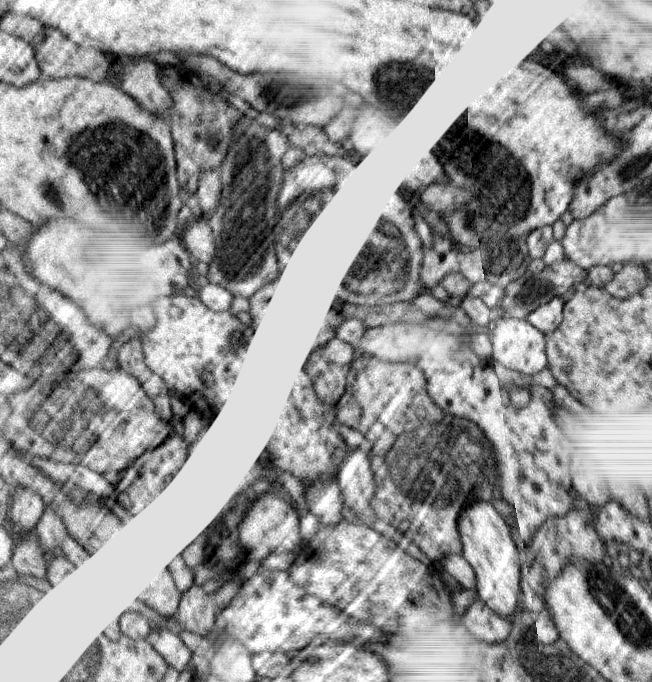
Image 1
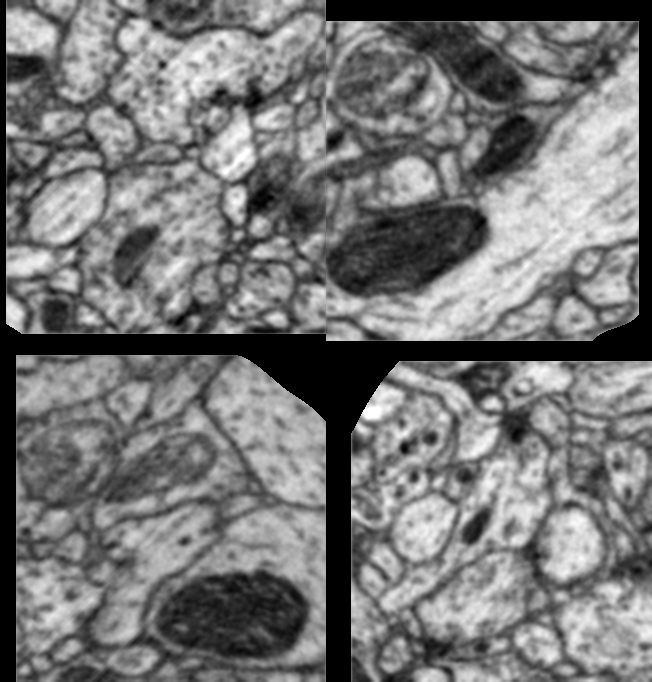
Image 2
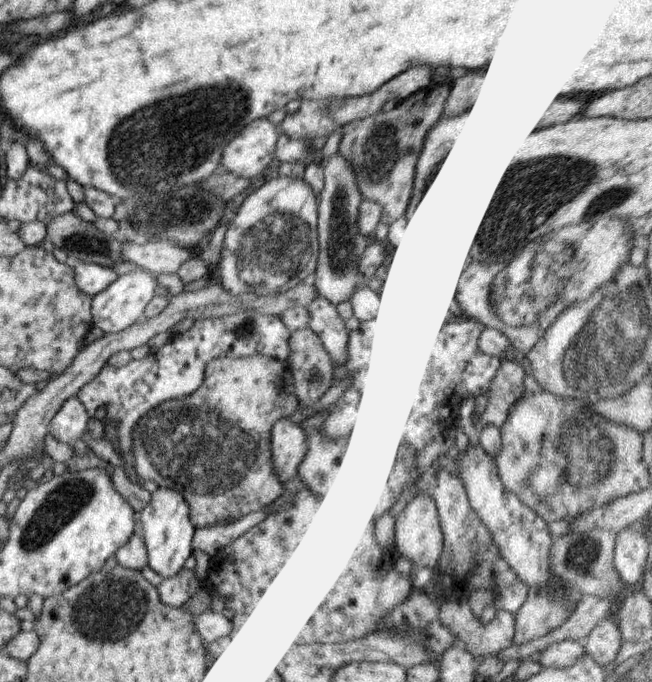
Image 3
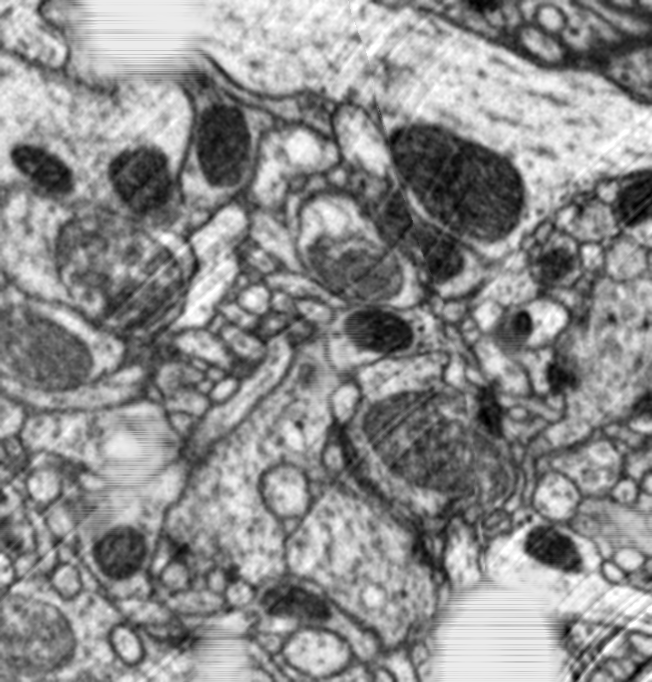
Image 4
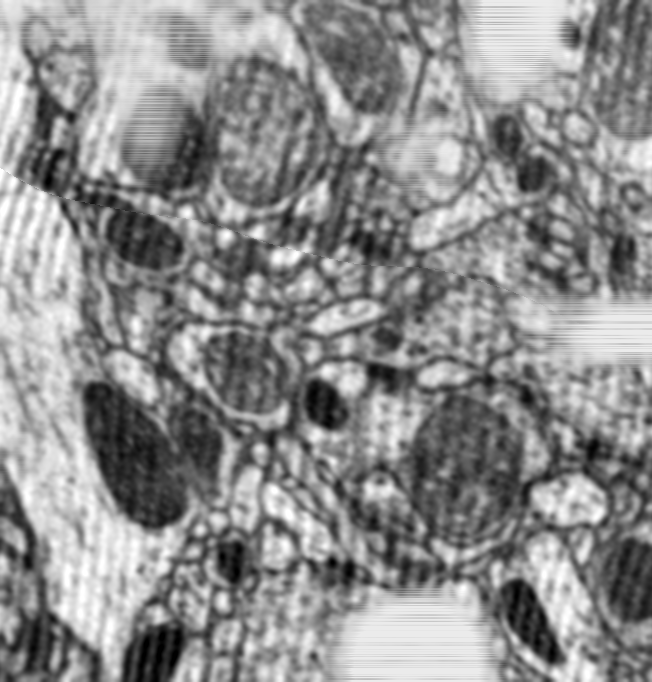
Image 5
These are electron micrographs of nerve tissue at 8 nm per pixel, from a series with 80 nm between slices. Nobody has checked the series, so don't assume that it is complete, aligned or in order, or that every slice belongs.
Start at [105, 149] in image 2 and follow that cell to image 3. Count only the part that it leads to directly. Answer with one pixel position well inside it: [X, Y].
[71, 420]

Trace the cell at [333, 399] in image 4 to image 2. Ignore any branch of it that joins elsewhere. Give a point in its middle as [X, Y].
[540, 645]

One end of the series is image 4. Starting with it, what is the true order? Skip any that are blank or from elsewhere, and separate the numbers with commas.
4, 5, 3, 1, 2

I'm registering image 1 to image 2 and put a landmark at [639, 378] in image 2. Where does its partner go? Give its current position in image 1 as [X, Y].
[76, 518]

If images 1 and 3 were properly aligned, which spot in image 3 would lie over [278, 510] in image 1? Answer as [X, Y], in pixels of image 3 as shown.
[415, 507]

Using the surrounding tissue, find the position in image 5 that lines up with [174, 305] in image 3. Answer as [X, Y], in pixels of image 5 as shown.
[300, 476]

